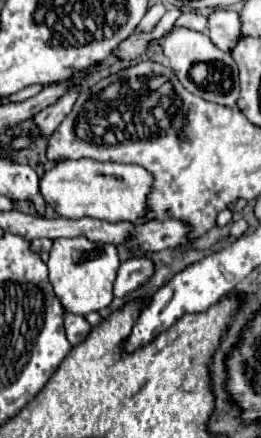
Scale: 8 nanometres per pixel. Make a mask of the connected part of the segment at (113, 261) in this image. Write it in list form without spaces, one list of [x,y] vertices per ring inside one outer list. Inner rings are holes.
[[[83,236],[57,238],[49,256],[49,280],[63,308],[71,314],[87,316],[89,312],[103,310],[113,300],[113,282],[119,268],[119,252],[115,244],[91,242]]]

